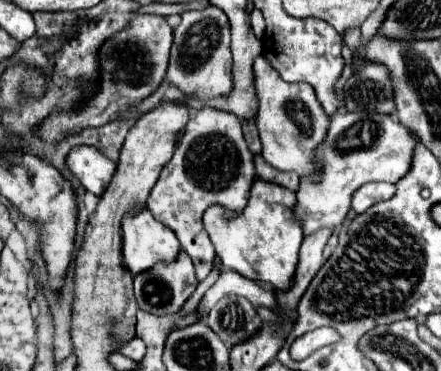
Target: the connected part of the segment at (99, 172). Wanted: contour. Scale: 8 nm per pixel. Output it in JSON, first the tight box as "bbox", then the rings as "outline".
{"bbox":[67,145,115,197],"outline":[[[87,145],[75,147],[67,157],[67,165],[83,183],[83,187],[97,197],[103,195],[105,187],[109,185],[115,173],[115,163],[101,155],[95,147]]]}

